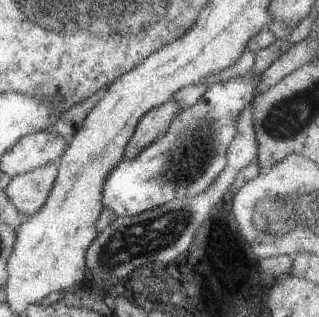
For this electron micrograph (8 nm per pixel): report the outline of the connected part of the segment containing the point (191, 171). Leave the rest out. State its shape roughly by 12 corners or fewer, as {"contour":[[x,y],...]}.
{"contour":[[262,74],[210,81],[163,137],[104,181],[134,216],[203,193],[224,170]]}

